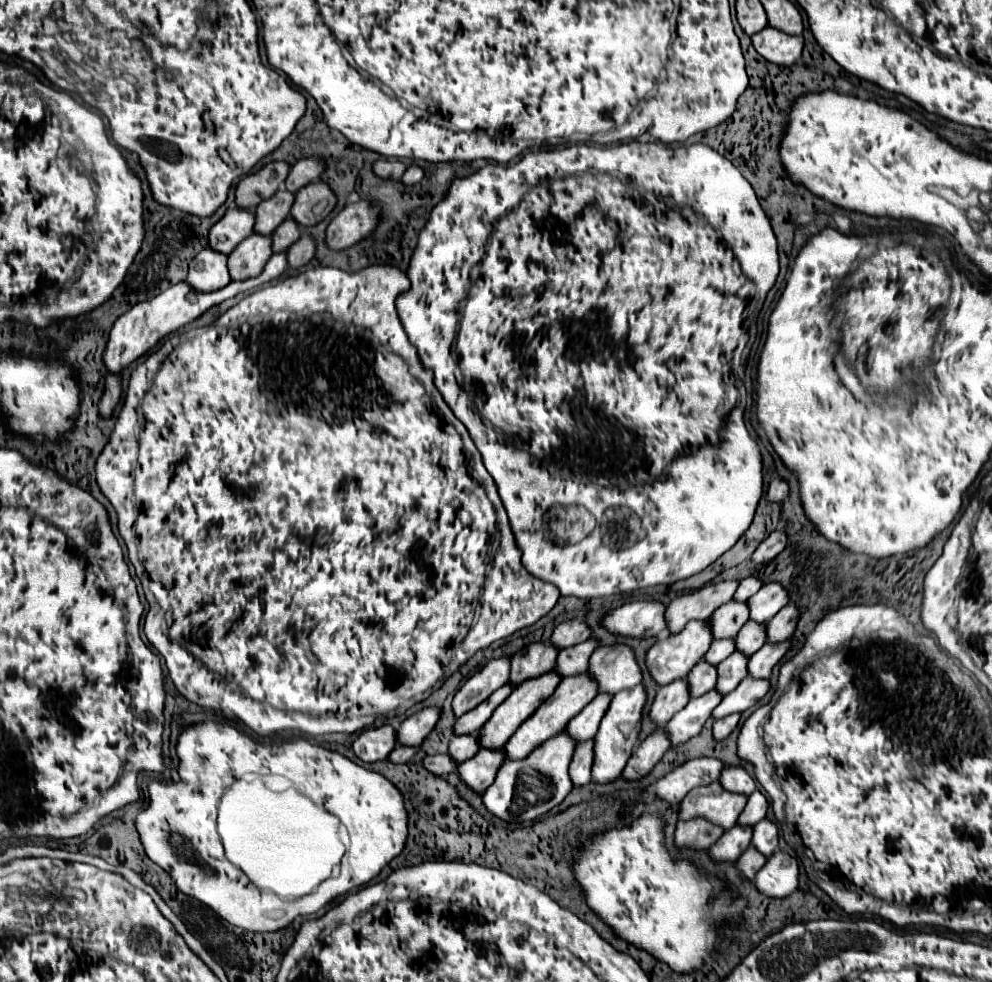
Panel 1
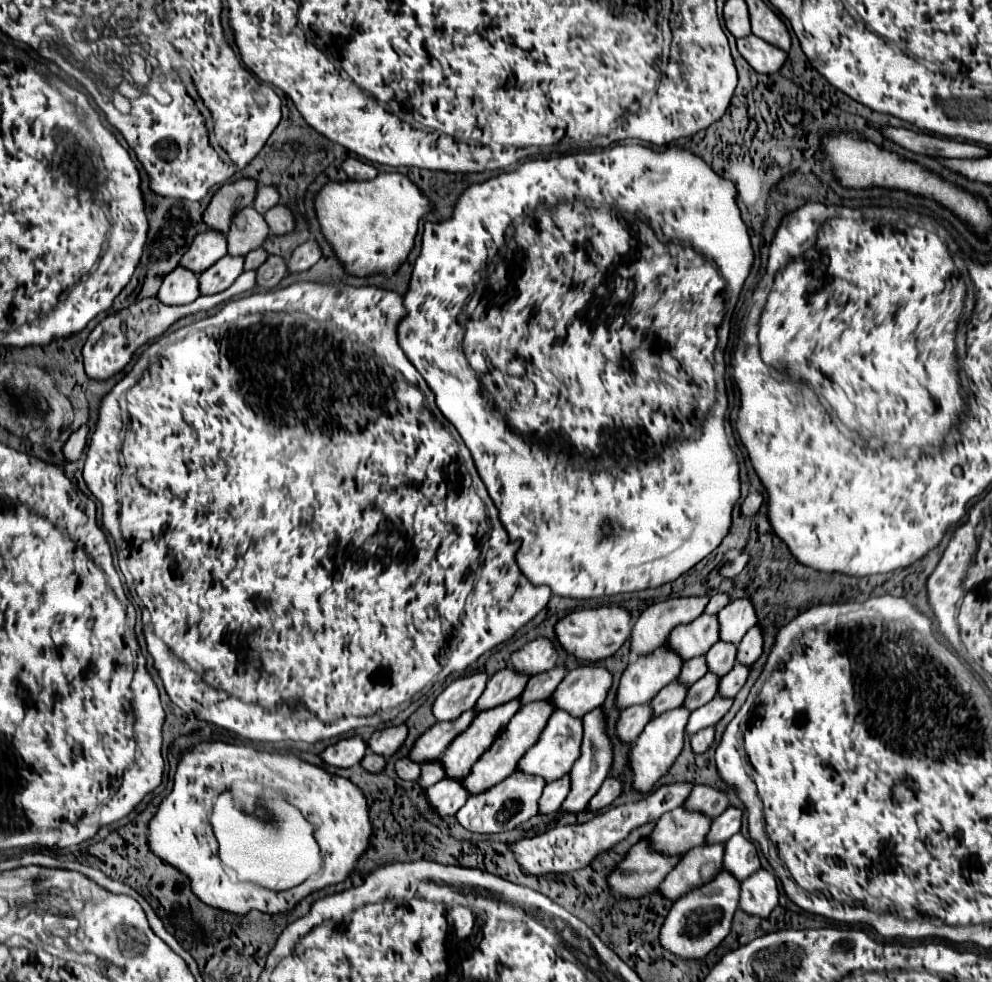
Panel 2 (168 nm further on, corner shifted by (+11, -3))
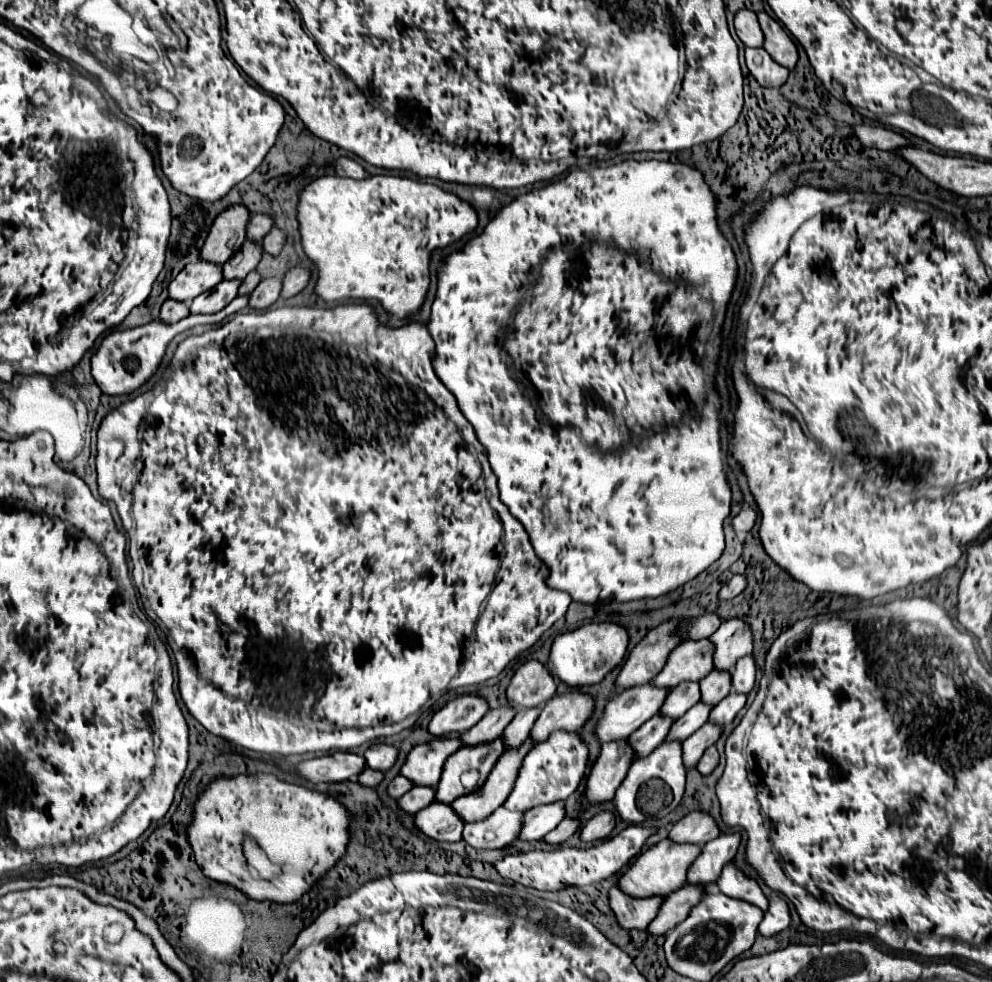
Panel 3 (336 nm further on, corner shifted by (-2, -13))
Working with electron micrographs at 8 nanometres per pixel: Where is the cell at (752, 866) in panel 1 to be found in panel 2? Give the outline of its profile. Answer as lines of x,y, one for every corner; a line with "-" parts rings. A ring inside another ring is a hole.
720,871
708,885
702,885
682,895
672,905
662,925
662,931
660,931
662,947
682,959
706,957
728,935
732,925
732,915
738,905
738,897
740,897
740,881
736,877
730,877
730,873
726,871

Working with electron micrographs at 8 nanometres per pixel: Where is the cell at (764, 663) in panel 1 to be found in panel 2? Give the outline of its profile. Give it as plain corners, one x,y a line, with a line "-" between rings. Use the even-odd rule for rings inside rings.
736,663
734,669
720,679
720,691
718,691
718,695
736,697
736,693
738,693
738,691
742,689
742,685
746,683
748,675
750,675
750,667

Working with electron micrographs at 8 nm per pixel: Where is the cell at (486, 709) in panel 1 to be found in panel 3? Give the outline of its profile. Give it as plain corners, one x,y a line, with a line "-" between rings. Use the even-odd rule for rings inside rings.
439,737
429,743
417,745
409,751
399,775
403,775
405,779
411,779
413,785
435,787
439,783
443,763
459,747
461,747
459,739
447,739
447,737

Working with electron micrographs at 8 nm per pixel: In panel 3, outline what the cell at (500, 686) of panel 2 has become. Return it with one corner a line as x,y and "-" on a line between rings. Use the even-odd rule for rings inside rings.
513,705
489,711
475,727
471,727
469,731
465,731
459,737
461,745
475,747
475,745
483,745
483,743
491,743
491,741
499,739
503,735
503,729
507,727
507,723
515,717
515,713
517,713
517,709

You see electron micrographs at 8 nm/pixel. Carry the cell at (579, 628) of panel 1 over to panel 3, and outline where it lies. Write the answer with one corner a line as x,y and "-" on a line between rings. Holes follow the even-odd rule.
527,661
523,663
509,687
507,687
507,701
515,707
541,707
555,695
555,679
549,675
549,671
539,661

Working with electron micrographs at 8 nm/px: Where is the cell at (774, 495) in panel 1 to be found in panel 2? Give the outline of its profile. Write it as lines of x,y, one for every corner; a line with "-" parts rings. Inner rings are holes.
750,493
746,499
744,499
744,503
742,503
742,513
746,515
746,517
752,517
752,515
756,515
758,513
758,509
764,505
764,495
762,493

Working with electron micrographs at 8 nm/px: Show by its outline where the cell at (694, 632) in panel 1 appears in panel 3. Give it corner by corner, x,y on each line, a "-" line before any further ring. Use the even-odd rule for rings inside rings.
651,683
641,687
631,687
619,695
615,695
603,709
601,719
595,727
597,741
621,741
627,739
633,731
637,731
647,719
659,713
667,697
667,689
653,687

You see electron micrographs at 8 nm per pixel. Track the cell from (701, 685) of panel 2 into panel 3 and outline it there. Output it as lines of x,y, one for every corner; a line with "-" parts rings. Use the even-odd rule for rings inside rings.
697,703
695,707
691,707
683,717
679,717
673,725
671,731
667,733
665,741
685,741
689,735
693,735
701,725
707,723
711,707

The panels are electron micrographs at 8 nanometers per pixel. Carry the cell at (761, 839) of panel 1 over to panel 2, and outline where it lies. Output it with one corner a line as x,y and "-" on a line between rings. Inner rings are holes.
736,833
726,841
724,851
724,869
728,869
738,881
750,877
756,869
760,869
760,859
756,847
742,833

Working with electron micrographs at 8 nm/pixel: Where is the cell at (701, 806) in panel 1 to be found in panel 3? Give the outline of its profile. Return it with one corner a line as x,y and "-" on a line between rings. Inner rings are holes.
663,839
657,845
643,851
629,865
625,875
619,879
617,887
621,887
621,891
629,897
663,897
665,899
669,893
673,893
673,891
677,891
679,887
685,885
687,869
695,861
697,855
699,855
697,845
677,845
669,839

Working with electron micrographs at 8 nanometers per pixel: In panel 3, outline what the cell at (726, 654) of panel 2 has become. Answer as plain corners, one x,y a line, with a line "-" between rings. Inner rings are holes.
711,671
707,677
699,681
701,687
701,703
717,705
731,691
731,673
727,671

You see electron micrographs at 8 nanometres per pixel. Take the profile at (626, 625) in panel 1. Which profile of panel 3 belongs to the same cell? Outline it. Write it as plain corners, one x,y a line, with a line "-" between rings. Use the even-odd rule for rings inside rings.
589,623
575,631
559,635
549,653
549,673
569,687
583,687
599,683
609,671
613,671
627,653
629,635
615,623

